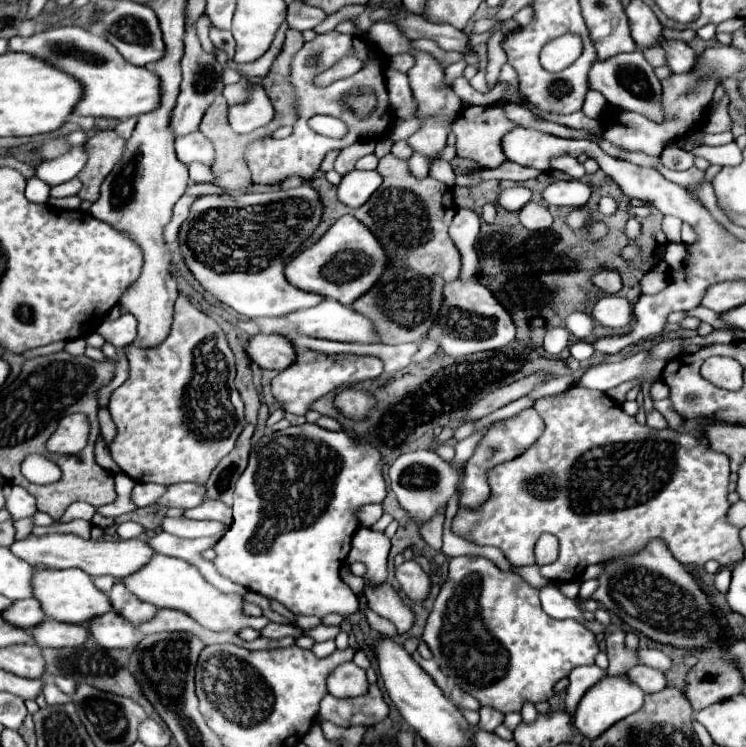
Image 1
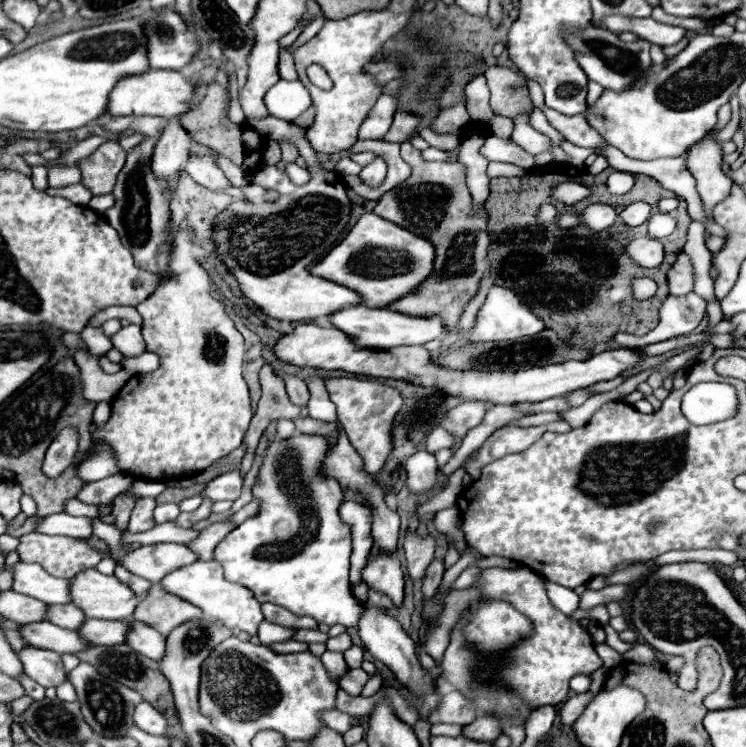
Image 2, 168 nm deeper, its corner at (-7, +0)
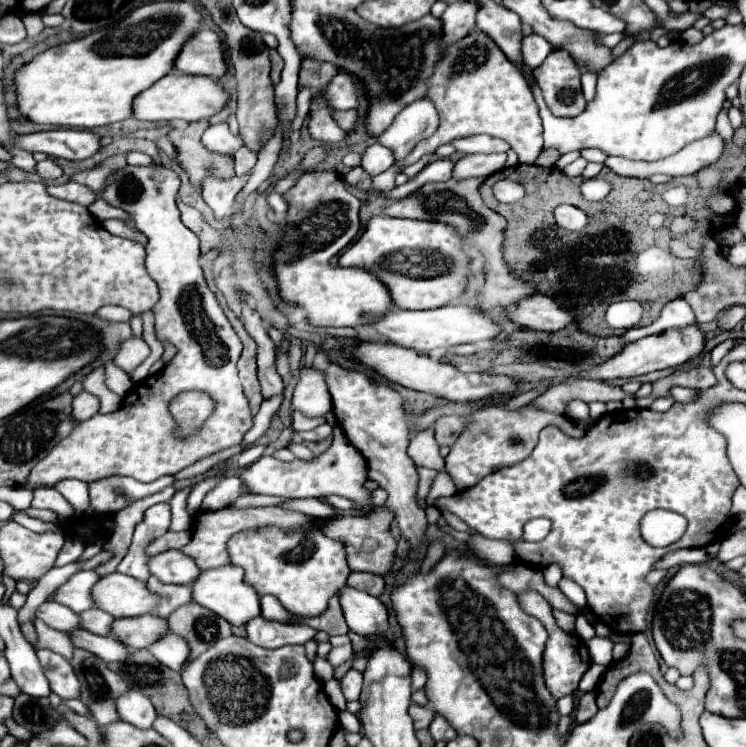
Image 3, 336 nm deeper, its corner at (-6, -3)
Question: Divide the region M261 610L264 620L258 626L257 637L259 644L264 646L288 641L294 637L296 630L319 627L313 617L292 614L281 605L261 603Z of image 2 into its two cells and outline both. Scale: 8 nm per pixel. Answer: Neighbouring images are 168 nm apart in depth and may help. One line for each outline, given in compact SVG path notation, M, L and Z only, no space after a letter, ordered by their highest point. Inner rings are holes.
M269 602L261 603L261 610L264 620L269 621L272 624L278 624L295 630L316 629L319 627L318 621L313 617L292 614L292 612L281 607L281 605Z
M262 620L257 629L259 644L270 646L272 644L283 643L294 637L295 629L286 628L278 624L272 624L269 621Z

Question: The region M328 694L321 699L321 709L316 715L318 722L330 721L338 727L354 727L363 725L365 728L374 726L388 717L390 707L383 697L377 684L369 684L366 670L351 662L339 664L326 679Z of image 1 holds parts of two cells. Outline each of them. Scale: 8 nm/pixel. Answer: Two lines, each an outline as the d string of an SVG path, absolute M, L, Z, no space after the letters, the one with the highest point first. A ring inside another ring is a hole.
M351 662L339 664L328 679L326 679L328 694L337 699L350 699L365 695L370 684L367 681L366 670Z
M370 684L365 695L350 699L337 699L334 695L327 694L321 699L317 721L330 721L338 727L363 725L369 728L388 717L390 707L383 695L377 684Z

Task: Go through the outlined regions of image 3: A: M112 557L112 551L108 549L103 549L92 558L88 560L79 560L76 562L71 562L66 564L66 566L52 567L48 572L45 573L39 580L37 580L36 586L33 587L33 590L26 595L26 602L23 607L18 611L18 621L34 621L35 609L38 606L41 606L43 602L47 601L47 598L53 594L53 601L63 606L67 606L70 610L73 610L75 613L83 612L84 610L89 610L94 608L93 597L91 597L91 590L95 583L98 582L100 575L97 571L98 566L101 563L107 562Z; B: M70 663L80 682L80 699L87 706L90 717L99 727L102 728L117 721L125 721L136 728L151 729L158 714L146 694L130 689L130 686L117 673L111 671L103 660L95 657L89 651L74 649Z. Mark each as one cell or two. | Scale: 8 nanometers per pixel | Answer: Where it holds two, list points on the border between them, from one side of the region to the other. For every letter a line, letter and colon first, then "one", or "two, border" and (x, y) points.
A: two, border (96, 570), (94, 568), (77, 571), (52, 593)
B: two, border (129, 688), (115, 702), (120, 720)

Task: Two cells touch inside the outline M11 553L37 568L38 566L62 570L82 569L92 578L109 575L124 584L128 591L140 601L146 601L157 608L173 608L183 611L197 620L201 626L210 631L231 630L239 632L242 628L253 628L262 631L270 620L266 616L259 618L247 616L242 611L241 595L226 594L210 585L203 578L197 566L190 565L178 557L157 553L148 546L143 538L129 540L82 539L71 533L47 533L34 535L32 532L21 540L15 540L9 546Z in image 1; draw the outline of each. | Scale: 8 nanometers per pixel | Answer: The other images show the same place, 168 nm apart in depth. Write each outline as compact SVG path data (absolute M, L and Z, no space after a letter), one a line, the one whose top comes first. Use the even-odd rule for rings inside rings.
M32 532L21 540L15 540L9 546L11 553L37 568L38 566L62 570L62 569L82 569L92 578L109 575L119 581L128 575L140 571L141 567L149 562L154 555L153 548L148 546L143 538L132 538L129 540L109 540L103 538L100 540L82 539L71 533L47 533L45 535L34 535Z
M155 552L140 571L135 571L119 581L140 601L151 603L157 608L173 608L183 611L210 631L239 632L242 628L249 627L260 632L270 623L266 616L256 618L245 615L242 611L244 600L241 595L219 591L203 578L197 566L190 565L178 557Z

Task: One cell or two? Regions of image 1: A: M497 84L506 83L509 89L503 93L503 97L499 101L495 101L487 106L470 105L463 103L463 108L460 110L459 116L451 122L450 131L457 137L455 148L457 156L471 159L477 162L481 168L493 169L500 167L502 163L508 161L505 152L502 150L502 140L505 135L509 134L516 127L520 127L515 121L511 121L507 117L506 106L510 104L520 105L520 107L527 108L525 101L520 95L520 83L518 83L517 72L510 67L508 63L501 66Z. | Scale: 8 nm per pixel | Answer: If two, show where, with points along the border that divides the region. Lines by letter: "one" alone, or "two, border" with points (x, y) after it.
A: one

